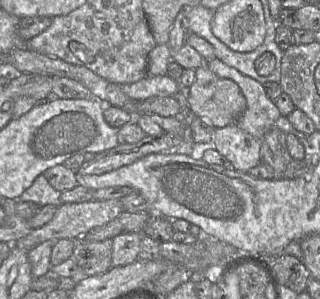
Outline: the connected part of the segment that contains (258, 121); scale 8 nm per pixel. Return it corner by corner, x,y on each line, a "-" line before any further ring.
217,57
204,64
218,77
230,79
239,86
246,99
246,110
234,124
262,140
265,133
281,117
275,102
266,95
263,84
226,65

